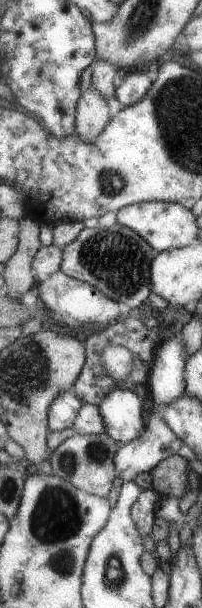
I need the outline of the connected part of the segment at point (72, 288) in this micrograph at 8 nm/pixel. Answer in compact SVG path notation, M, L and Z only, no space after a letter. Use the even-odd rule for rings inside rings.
M61 270L50 276L40 286L40 295L42 304L53 314L61 316L72 324L98 325L103 323L116 322L123 314L121 303L107 296L100 288L89 284L88 282L73 278L65 271Z

